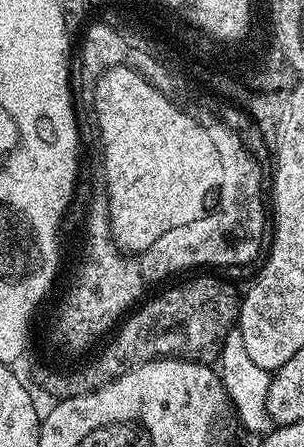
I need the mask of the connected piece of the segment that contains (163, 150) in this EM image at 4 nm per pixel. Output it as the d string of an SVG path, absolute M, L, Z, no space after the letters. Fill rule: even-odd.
M118 65L110 72L101 74L101 78L95 87L95 122L97 125L97 140L101 145L103 143L103 168L101 174L107 179L107 189L111 191L111 216L115 216L115 236L119 236L119 244L127 244L127 248L135 248L136 253L142 254L153 242L157 242L159 232L167 232L167 228L175 228L175 224L182 224L186 219L191 218L196 213L197 202L202 202L205 194L213 186L221 183L223 167L221 158L217 158L217 150L213 147L213 138L206 127L203 128L198 119L191 122L187 116L179 116L176 108L171 108L167 94L161 92L158 88L147 80L142 72L135 72L133 69Z

